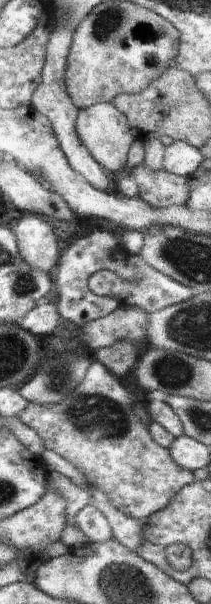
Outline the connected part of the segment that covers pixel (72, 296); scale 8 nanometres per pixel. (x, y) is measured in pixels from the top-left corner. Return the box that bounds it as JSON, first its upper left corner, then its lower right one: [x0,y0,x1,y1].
[53,229,137,326]

